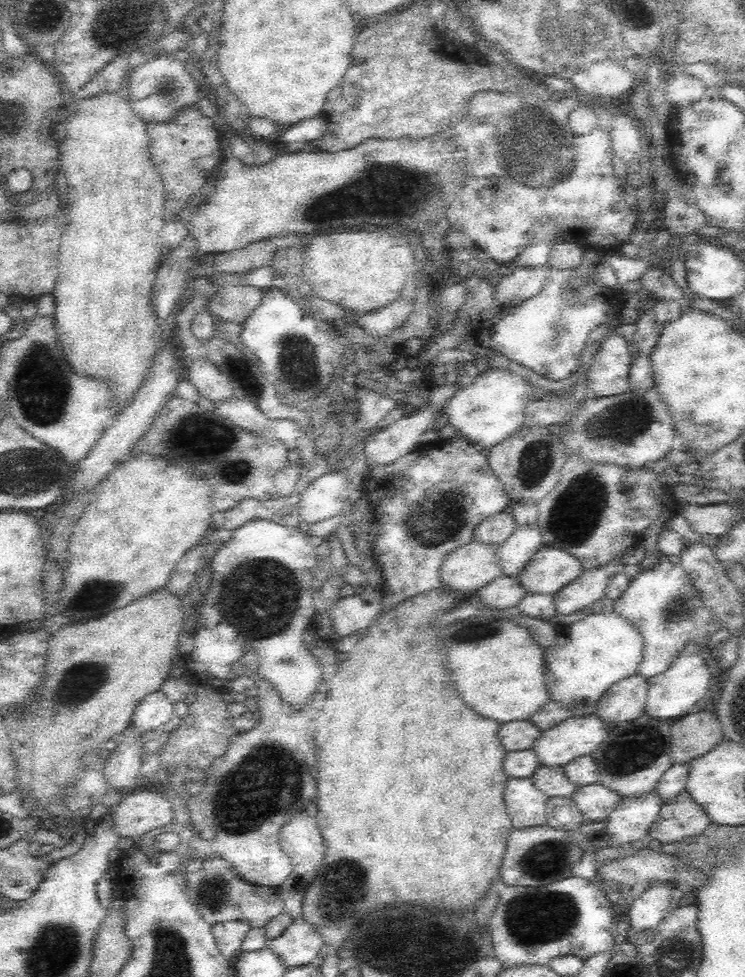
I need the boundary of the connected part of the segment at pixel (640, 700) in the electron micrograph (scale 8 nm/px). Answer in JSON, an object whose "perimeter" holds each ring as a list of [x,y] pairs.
{"perimeter":[[[636,673],[613,684],[596,702],[600,720],[626,722],[644,714],[648,692],[647,678]]]}

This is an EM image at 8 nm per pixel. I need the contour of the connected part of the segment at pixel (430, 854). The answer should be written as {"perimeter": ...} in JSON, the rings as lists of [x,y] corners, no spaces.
{"perimeter":[[[443,588],[442,590],[437,589],[430,592],[425,592],[424,594],[418,594],[417,597],[412,597],[406,599],[404,602],[397,604],[394,608],[385,610],[384,613],[377,619],[377,621],[369,626],[366,634],[353,646],[352,650],[347,654],[340,656],[340,660],[344,660],[338,668],[338,672],[334,674],[334,678],[330,680],[330,692],[324,700],[324,706],[322,710],[318,712],[318,720],[316,720],[316,758],[318,758],[318,796],[316,796],[316,802],[318,802],[318,826],[322,830],[322,836],[324,836],[324,842],[326,842],[326,854],[324,854],[324,866],[317,868],[318,874],[315,874],[316,880],[310,884],[310,888],[306,890],[306,896],[302,900],[302,915],[301,918],[308,924],[314,926],[316,933],[320,934],[322,941],[324,941],[325,946],[328,948],[336,949],[340,948],[344,944],[344,938],[348,936],[348,932],[352,930],[352,926],[356,926],[360,922],[360,918],[368,912],[376,912],[384,906],[396,906],[396,902],[406,902],[406,904],[418,904],[422,908],[440,908],[440,910],[452,910],[452,912],[458,912],[458,914],[466,914],[466,910],[474,908],[475,902],[478,902],[486,894],[486,891],[490,887],[494,887],[494,883],[499,876],[499,872],[502,866],[502,861],[504,855],[506,854],[506,845],[510,833],[515,829],[514,825],[511,823],[511,818],[508,816],[508,811],[506,810],[506,804],[504,802],[504,793],[507,782],[510,778],[504,773],[502,768],[502,760],[504,754],[507,750],[502,747],[500,739],[498,739],[498,726],[500,723],[498,721],[488,720],[488,718],[482,718],[480,714],[474,714],[474,710],[470,710],[462,698],[460,698],[460,693],[454,688],[450,688],[450,678],[448,678],[448,670],[444,666],[446,662],[446,656],[444,656],[444,646],[442,646],[442,639],[440,639],[440,632],[446,627],[446,623],[441,621],[436,621],[438,618],[442,617],[447,611],[450,611],[461,603],[461,595]]]}

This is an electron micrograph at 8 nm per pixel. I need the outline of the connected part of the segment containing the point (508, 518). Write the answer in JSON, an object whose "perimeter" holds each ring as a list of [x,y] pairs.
{"perimeter":[[[510,511],[500,512],[493,517],[486,518],[473,533],[473,540],[488,546],[500,545],[505,542],[516,530],[516,522]]]}

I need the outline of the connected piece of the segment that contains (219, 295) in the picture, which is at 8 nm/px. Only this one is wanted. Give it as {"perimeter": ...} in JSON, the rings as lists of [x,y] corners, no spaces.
{"perimeter":[[[225,285],[209,296],[208,309],[217,321],[241,325],[260,304],[263,289],[248,285]]]}

